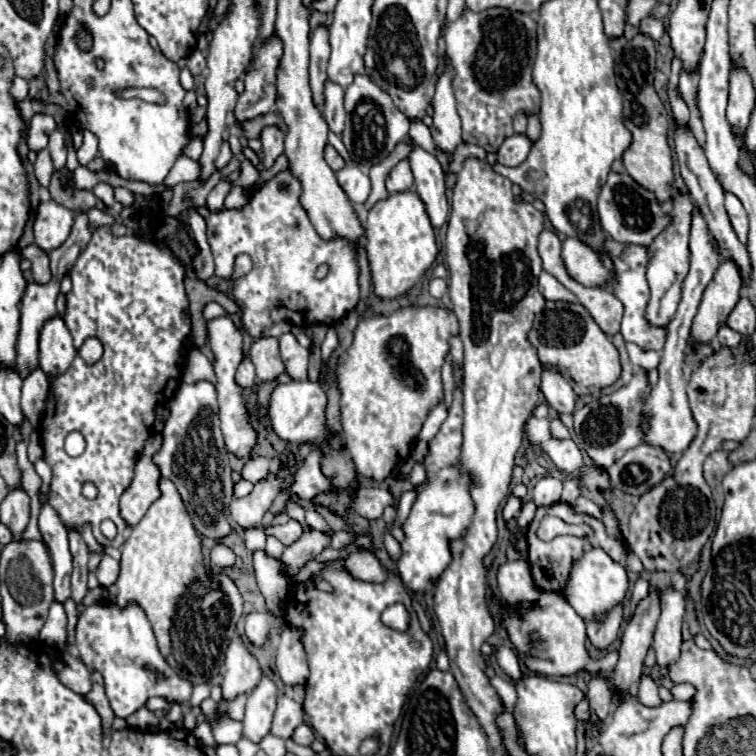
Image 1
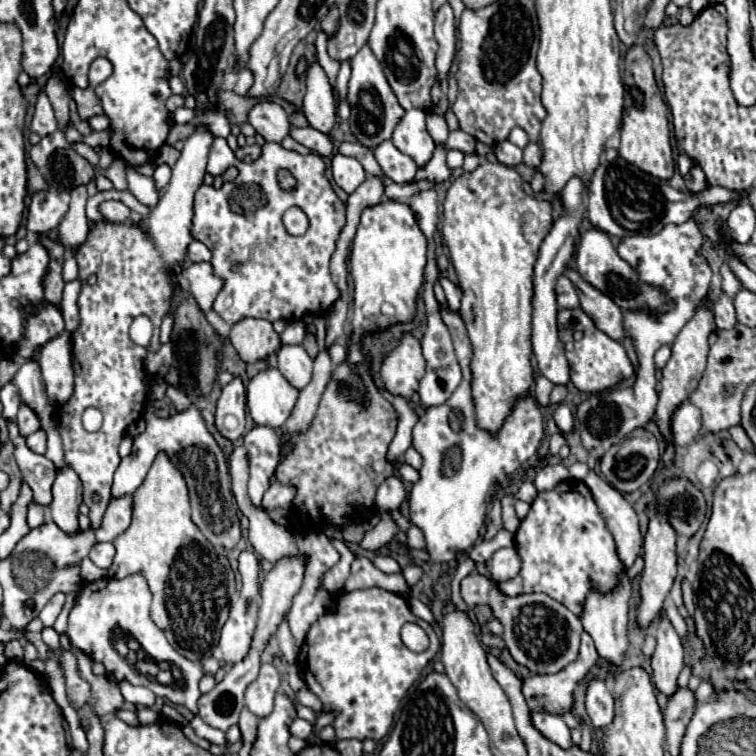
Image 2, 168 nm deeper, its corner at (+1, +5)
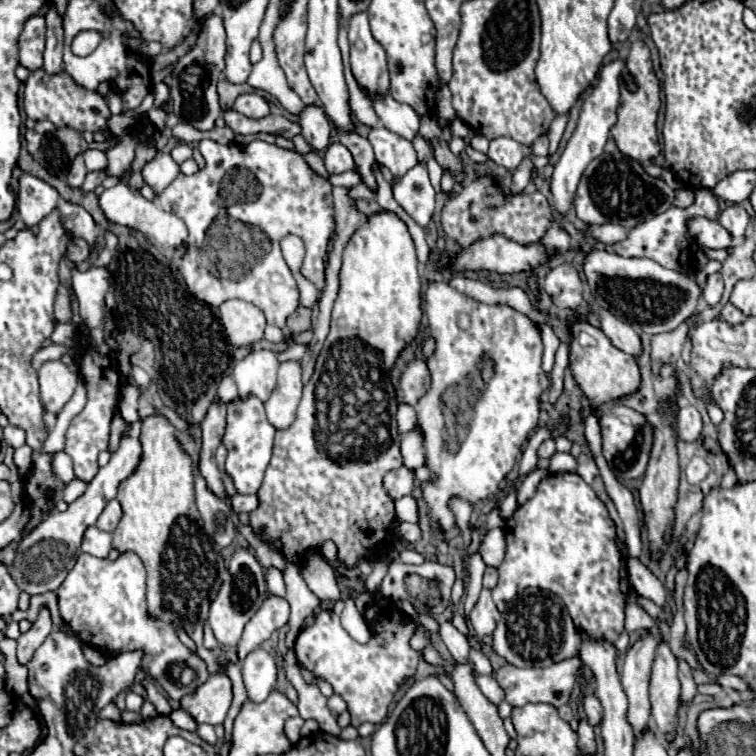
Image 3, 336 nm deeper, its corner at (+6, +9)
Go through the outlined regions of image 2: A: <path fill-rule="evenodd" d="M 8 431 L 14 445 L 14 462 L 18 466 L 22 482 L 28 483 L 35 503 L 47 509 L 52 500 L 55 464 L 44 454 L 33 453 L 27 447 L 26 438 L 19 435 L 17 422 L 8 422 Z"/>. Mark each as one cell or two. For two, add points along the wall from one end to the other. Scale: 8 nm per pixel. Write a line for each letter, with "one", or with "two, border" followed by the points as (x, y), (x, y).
A: one

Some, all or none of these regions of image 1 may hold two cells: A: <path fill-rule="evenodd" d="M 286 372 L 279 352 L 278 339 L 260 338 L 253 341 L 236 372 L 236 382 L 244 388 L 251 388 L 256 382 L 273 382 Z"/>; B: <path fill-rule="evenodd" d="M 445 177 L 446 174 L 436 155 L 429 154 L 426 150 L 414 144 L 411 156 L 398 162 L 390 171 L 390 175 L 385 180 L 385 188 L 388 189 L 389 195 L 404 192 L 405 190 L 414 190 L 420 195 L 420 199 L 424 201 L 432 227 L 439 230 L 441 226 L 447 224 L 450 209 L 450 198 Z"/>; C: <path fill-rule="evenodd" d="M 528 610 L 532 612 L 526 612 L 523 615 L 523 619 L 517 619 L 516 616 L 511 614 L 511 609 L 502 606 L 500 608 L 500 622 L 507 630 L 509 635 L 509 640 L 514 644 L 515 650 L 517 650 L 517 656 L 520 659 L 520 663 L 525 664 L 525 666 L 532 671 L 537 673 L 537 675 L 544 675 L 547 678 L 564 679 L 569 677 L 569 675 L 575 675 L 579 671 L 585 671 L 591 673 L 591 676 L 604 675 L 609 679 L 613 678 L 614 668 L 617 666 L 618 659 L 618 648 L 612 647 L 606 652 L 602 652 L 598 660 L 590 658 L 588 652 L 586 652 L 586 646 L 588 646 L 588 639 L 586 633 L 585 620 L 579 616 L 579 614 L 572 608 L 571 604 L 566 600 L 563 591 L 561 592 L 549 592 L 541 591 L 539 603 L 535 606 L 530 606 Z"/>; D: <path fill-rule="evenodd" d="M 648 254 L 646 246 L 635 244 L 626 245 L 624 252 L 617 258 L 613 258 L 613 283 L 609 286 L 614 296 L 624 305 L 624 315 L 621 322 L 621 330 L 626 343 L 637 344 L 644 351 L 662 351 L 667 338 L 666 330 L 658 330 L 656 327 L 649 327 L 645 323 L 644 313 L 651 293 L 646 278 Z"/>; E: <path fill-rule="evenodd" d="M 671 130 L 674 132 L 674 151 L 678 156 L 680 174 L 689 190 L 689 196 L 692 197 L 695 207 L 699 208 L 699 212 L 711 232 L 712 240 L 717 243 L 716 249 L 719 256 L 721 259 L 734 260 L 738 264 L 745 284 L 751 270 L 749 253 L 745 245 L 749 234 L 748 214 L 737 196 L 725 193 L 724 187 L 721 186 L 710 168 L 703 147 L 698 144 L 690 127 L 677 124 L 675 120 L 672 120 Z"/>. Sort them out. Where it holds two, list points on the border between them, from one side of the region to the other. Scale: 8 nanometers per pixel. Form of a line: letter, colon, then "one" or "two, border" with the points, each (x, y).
A: two, border (248, 350), (254, 366), (258, 381)
B: two, border (407, 158), (413, 175), (414, 189)
C: one
D: one
E: two, border (725, 193), (724, 207), (729, 222), (737, 238), (744, 245)

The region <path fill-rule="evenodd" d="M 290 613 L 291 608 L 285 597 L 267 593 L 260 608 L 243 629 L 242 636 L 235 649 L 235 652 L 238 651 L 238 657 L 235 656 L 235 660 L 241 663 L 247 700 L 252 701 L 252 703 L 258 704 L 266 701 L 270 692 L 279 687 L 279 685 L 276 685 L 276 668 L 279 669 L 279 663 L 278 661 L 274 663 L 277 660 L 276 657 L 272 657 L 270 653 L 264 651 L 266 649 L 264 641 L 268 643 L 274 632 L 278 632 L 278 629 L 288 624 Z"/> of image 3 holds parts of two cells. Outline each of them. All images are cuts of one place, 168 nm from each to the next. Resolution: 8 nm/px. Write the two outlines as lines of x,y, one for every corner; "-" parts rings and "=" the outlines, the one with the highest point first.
267,593
260,608
243,629
235,649
235,652
238,651
235,660
241,663
252,651
264,647
264,641
268,643
274,632
288,624
290,613
291,608
285,597
=
255,649
241,662
247,700
256,704
266,701
270,692
279,687
276,685
276,668
279,669
279,663
274,663
276,657
266,653
265,649

